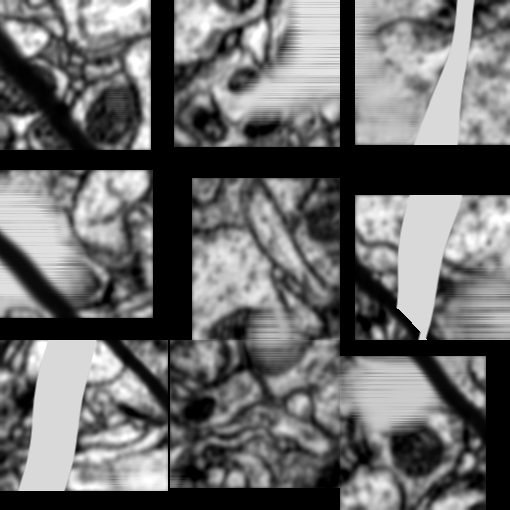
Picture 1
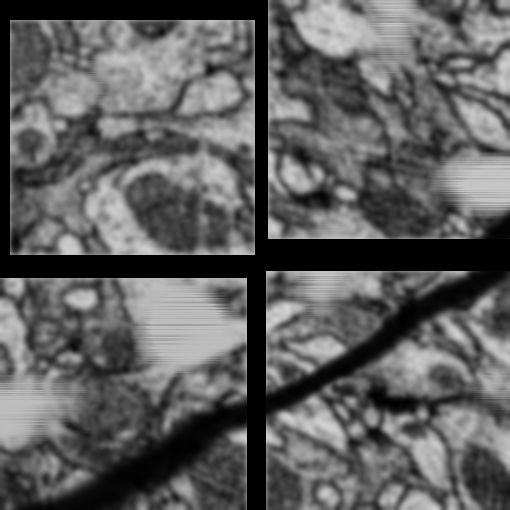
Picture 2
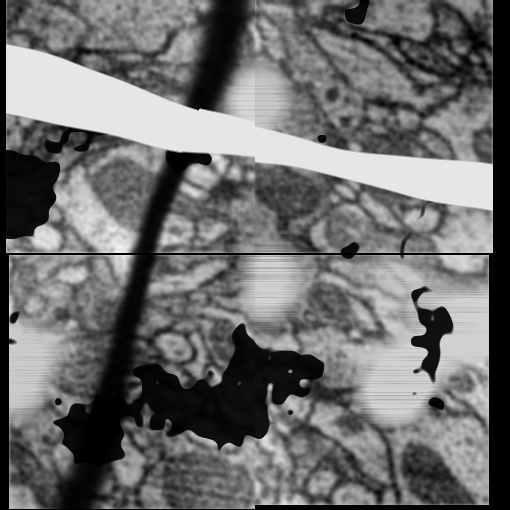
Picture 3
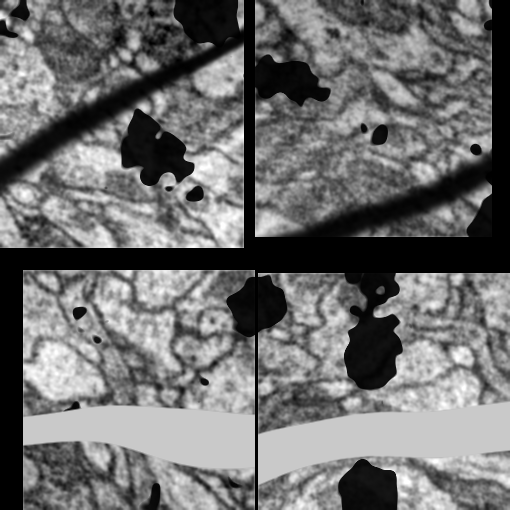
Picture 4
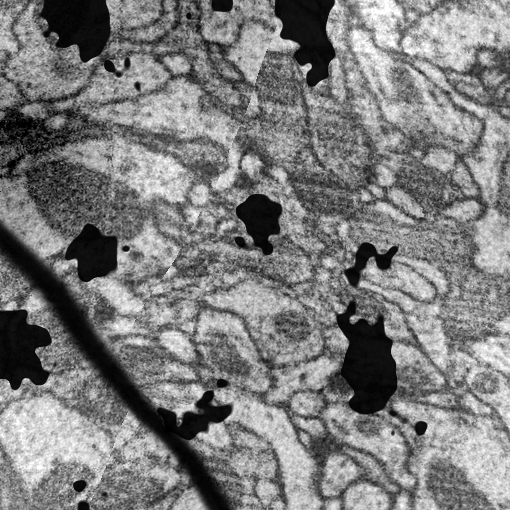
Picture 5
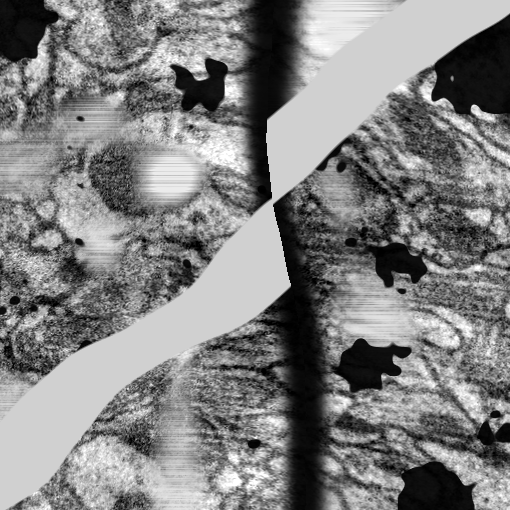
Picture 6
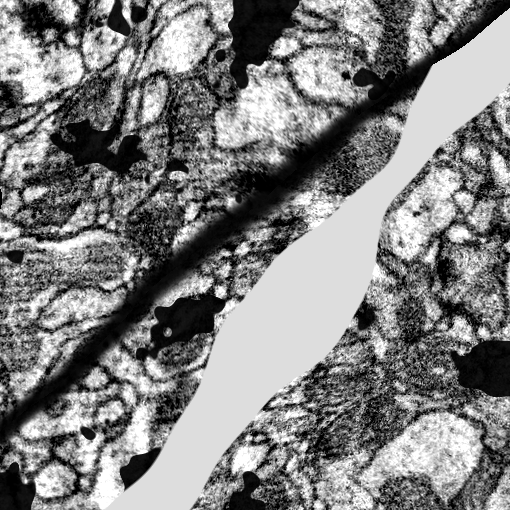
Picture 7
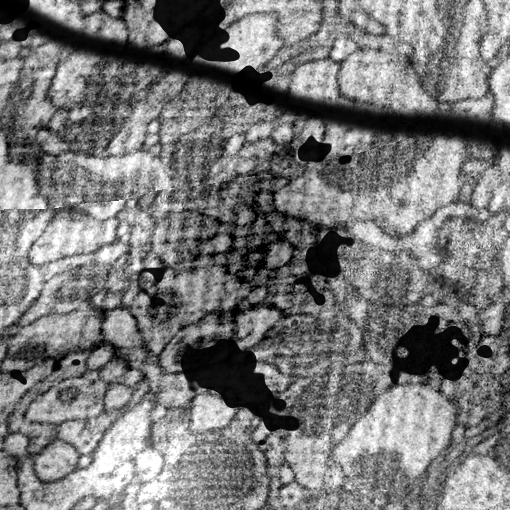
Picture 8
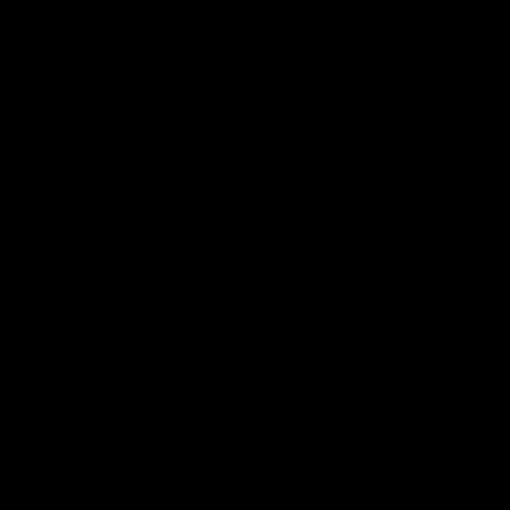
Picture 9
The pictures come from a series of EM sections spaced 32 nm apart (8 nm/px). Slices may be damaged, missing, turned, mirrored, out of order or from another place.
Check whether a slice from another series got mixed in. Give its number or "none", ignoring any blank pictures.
1

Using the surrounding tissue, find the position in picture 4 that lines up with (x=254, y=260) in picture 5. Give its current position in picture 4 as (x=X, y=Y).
(x=4, y=123)

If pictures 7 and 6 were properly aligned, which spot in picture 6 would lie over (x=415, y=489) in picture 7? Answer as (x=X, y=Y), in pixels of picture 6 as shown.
(x=127, y=505)

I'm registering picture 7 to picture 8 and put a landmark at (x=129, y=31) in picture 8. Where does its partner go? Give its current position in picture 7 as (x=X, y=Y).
(x=84, y=57)

